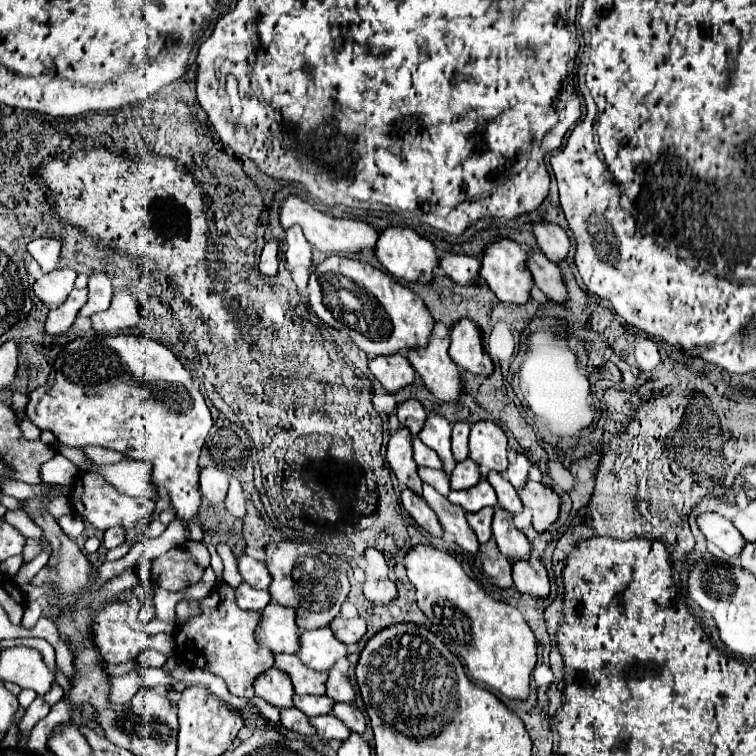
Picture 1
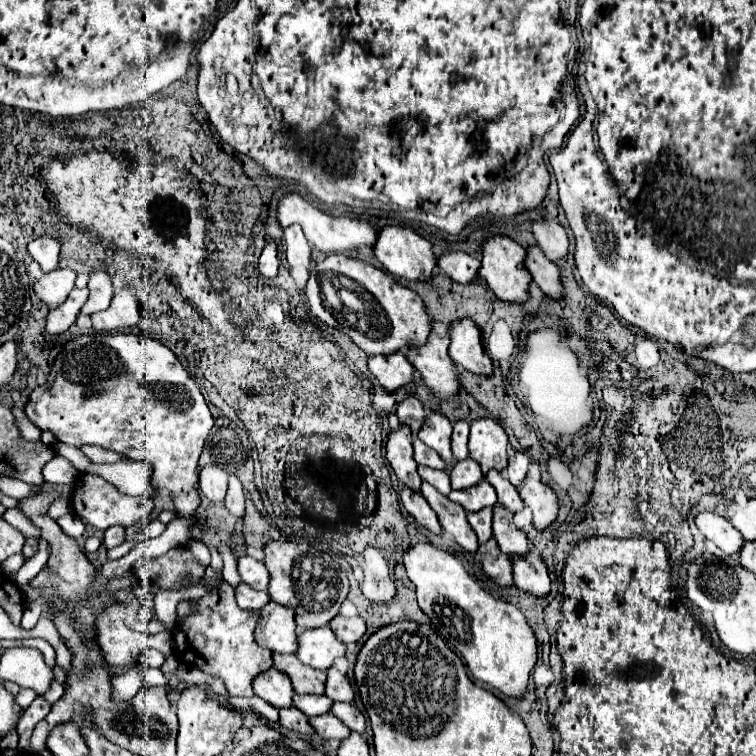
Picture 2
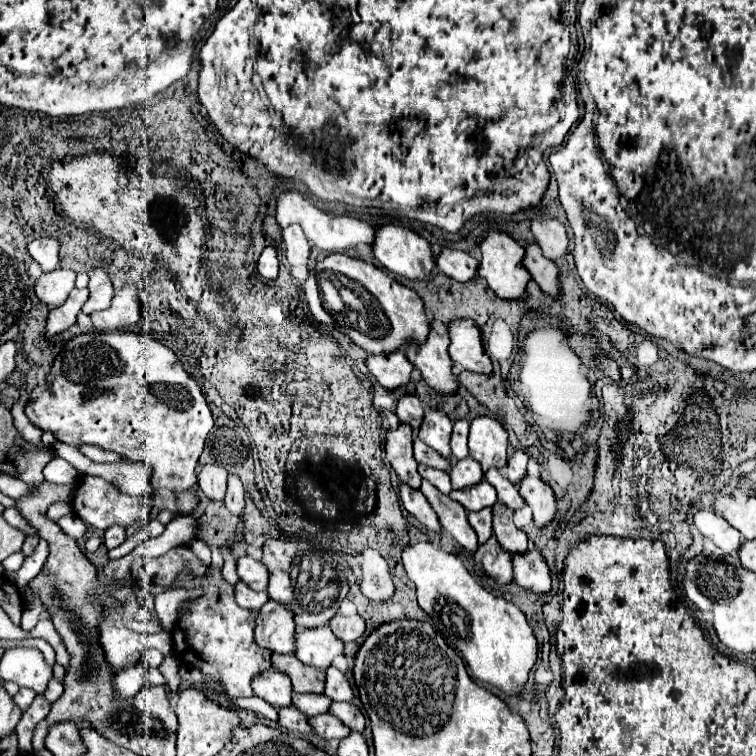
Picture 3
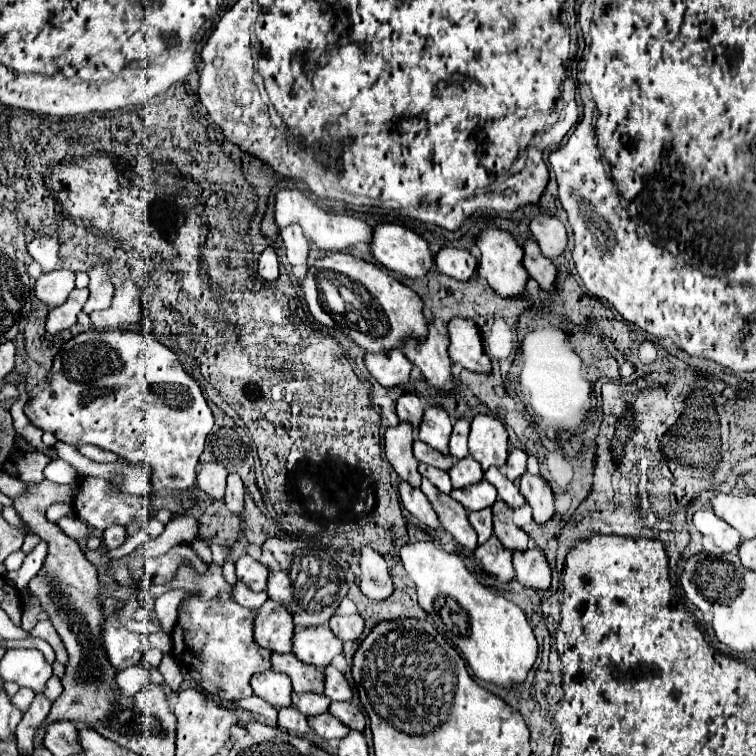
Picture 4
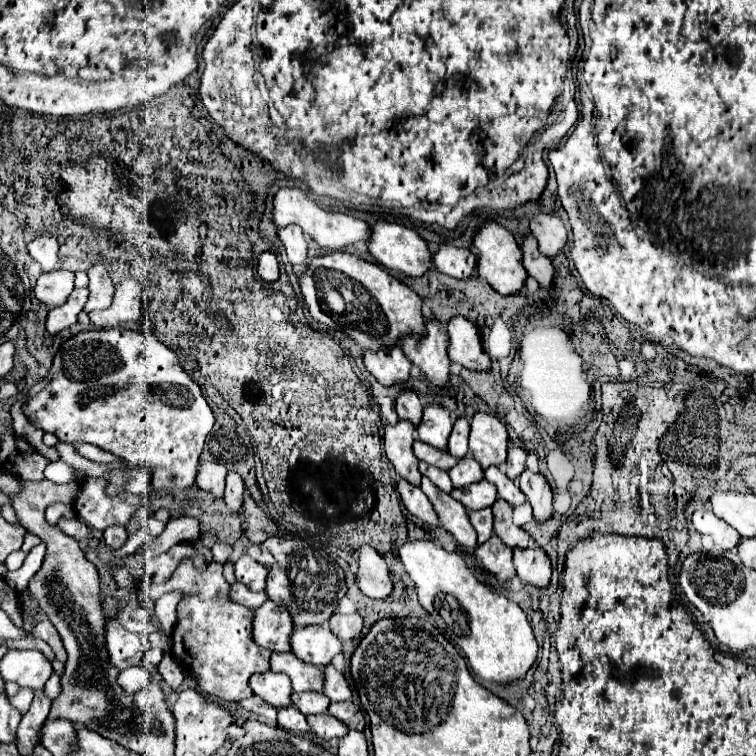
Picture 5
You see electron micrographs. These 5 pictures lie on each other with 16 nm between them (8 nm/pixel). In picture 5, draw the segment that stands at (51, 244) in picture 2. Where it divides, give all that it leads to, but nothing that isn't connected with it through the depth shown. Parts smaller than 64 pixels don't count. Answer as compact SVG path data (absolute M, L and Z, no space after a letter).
M38 236L28 244L28 252L44 272L52 272L58 262L58 240L52 236Z

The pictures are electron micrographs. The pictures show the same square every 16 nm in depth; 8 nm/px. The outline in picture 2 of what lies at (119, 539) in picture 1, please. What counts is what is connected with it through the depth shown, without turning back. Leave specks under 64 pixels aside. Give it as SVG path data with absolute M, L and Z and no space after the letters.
M112 526L104 532L104 546L110 550L110 548L116 548L124 542L124 528L122 526Z

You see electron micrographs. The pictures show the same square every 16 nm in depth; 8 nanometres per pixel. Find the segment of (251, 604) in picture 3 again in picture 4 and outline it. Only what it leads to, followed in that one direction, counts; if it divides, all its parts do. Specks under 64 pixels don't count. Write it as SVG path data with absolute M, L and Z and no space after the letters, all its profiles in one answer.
M236 584L234 586L234 600L244 606L244 608L250 608L250 610L258 610L266 600L268 600L268 594L266 592L252 592L246 584Z

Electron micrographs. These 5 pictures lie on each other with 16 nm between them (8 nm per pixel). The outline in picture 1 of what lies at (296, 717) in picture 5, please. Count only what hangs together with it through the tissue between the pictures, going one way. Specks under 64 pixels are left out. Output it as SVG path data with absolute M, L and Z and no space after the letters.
M288 708L288 710L280 710L280 724L286 730L298 732L306 738L316 734L316 728L308 722L308 716L304 716L304 712L300 712L298 708Z

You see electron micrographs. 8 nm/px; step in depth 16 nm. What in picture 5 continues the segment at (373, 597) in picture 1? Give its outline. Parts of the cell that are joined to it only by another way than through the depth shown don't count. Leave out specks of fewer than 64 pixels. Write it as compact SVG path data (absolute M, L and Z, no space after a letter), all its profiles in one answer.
M372 546L360 548L358 586L368 598L374 598L374 600L388 598L392 592L392 580L388 574L388 566L384 558Z

